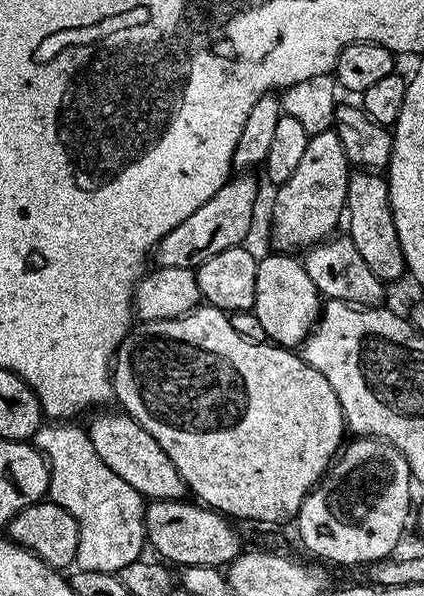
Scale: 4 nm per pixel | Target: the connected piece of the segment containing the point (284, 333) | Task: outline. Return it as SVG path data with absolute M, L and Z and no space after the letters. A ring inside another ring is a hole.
M273 253L274 255L265 255L259 260L256 273L256 301L252 308L252 315L258 318L258 323L262 326L262 331L269 342L287 349L297 348L305 344L306 338L314 330L320 314L322 303L321 296L312 279L308 277L305 266L298 260L294 259L288 253Z

